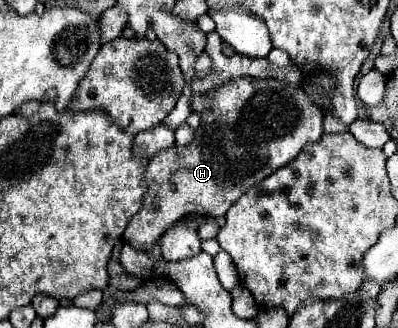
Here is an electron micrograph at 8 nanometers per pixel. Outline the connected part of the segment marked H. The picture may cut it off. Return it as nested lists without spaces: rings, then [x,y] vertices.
[[[240,77],[222,85],[218,91],[214,91],[212,107],[202,113],[202,123],[208,123],[208,127],[200,125],[190,145],[172,145],[170,149],[158,151],[150,159],[144,175],[148,189],[144,193],[140,211],[130,219],[124,231],[124,239],[130,241],[136,249],[146,251],[168,227],[172,227],[188,213],[200,213],[206,217],[224,215],[230,205],[240,199],[240,195],[244,195],[250,187],[260,183],[278,167],[292,161],[306,143],[318,141],[322,137],[322,117],[322,109],[318,109],[308,99],[304,89],[300,85],[290,85],[288,81]]]

